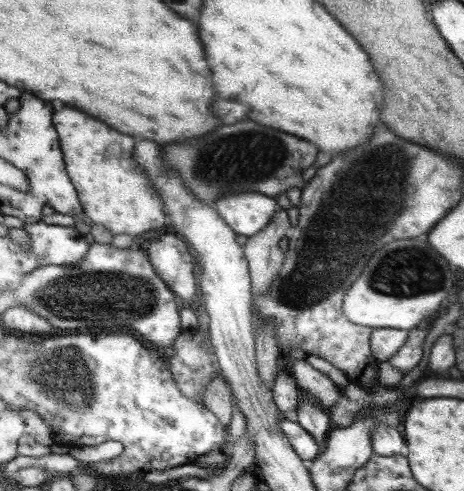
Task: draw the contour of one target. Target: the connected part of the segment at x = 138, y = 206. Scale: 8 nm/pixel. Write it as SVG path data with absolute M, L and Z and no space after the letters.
M62 107L60 111L52 113L51 120L59 139L67 177L76 190L82 211L92 223L103 226L112 235L126 233L133 238L167 224L161 206L163 203L159 200L159 193L155 190L153 181L135 164L132 151L136 140L133 137L122 135L103 121L88 117L72 107Z

